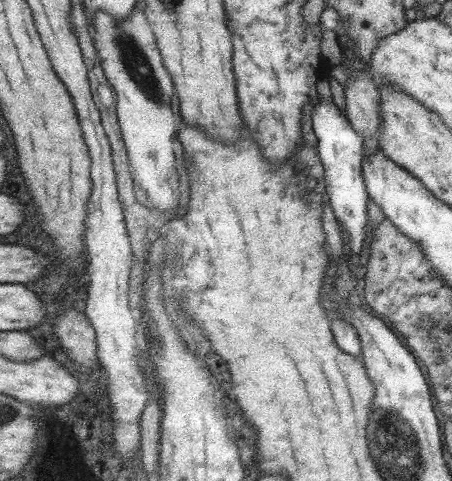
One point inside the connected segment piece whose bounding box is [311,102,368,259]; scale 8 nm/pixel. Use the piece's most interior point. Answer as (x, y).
(338, 146)

